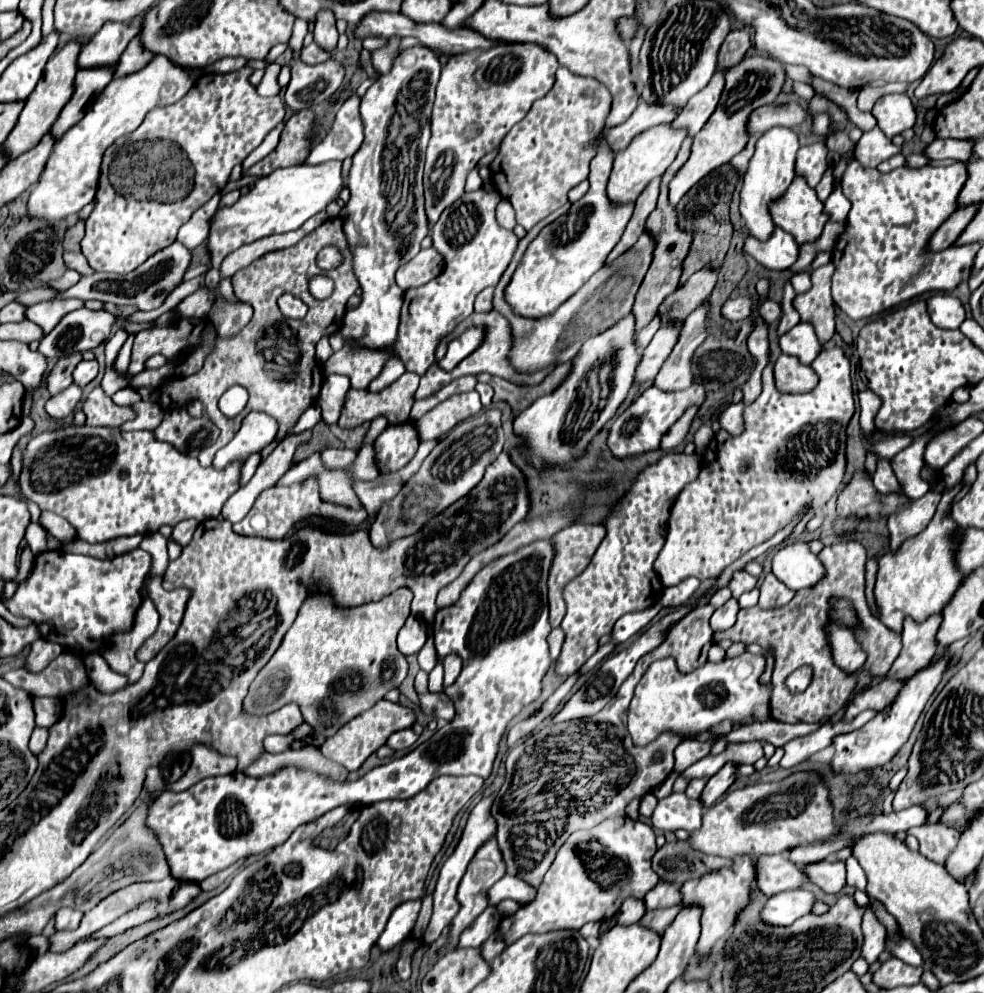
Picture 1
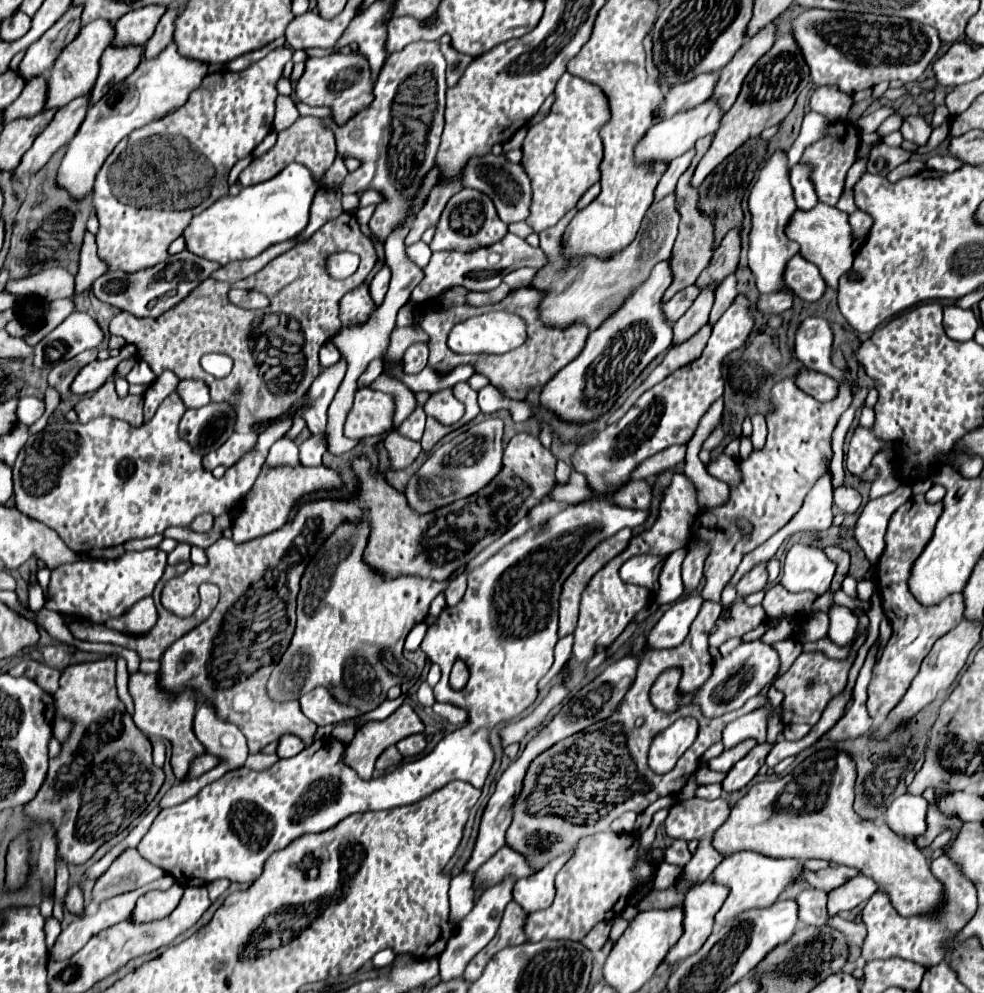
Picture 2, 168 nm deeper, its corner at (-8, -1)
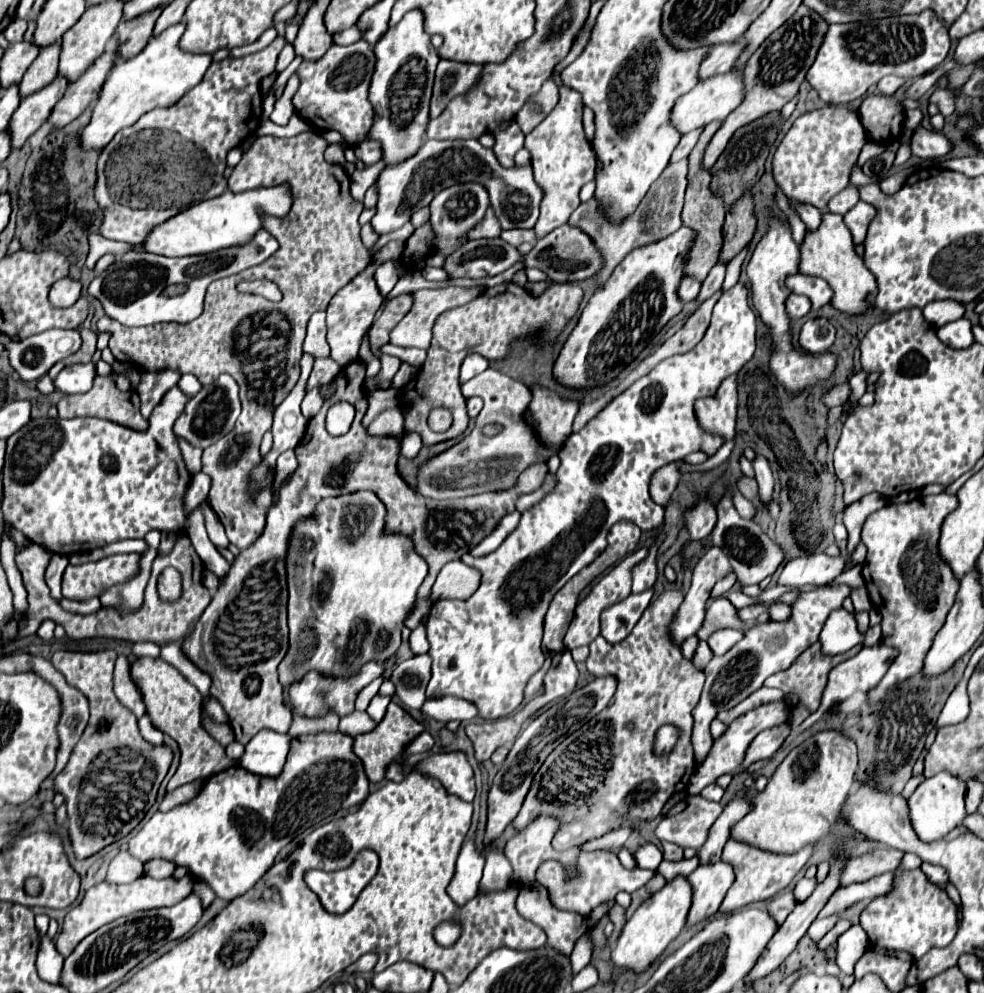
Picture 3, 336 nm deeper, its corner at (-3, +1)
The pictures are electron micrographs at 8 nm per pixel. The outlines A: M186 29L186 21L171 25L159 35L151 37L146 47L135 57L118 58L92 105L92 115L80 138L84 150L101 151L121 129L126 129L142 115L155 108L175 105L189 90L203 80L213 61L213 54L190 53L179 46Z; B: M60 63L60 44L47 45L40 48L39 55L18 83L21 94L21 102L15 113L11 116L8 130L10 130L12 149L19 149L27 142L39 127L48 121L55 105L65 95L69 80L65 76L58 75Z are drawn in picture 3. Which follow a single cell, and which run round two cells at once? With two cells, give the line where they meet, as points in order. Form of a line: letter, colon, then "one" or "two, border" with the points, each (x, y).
A: one
B: two, border (57, 74), (51, 82), (22, 98)

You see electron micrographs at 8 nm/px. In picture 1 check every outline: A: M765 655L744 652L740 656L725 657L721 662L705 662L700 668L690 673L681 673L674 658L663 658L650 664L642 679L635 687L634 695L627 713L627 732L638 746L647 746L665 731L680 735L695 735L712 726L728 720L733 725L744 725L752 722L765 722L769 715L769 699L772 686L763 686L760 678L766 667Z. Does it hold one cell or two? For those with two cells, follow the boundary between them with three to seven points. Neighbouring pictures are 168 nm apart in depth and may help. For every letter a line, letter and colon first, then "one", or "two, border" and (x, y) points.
A: one

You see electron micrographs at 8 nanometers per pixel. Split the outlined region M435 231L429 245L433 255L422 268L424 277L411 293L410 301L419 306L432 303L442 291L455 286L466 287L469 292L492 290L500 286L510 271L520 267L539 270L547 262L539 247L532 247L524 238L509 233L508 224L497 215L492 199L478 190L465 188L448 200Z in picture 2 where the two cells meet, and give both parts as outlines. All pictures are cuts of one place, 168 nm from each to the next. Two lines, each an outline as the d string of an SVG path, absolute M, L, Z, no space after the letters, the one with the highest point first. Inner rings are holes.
M470 188L462 189L448 200L435 231L436 234L429 245L430 250L461 253L478 251L480 248L498 243L509 233L508 224L504 223L497 215L496 206L492 199L481 191Z
M512 233L504 236L498 243L480 248L478 251L461 253L456 251L435 251L422 272L424 277L411 293L411 302L417 305L432 303L438 294L455 286L466 287L469 292L492 290L499 287L504 275L520 269L530 267L539 270L547 262L547 256L539 247L532 247L524 238Z

